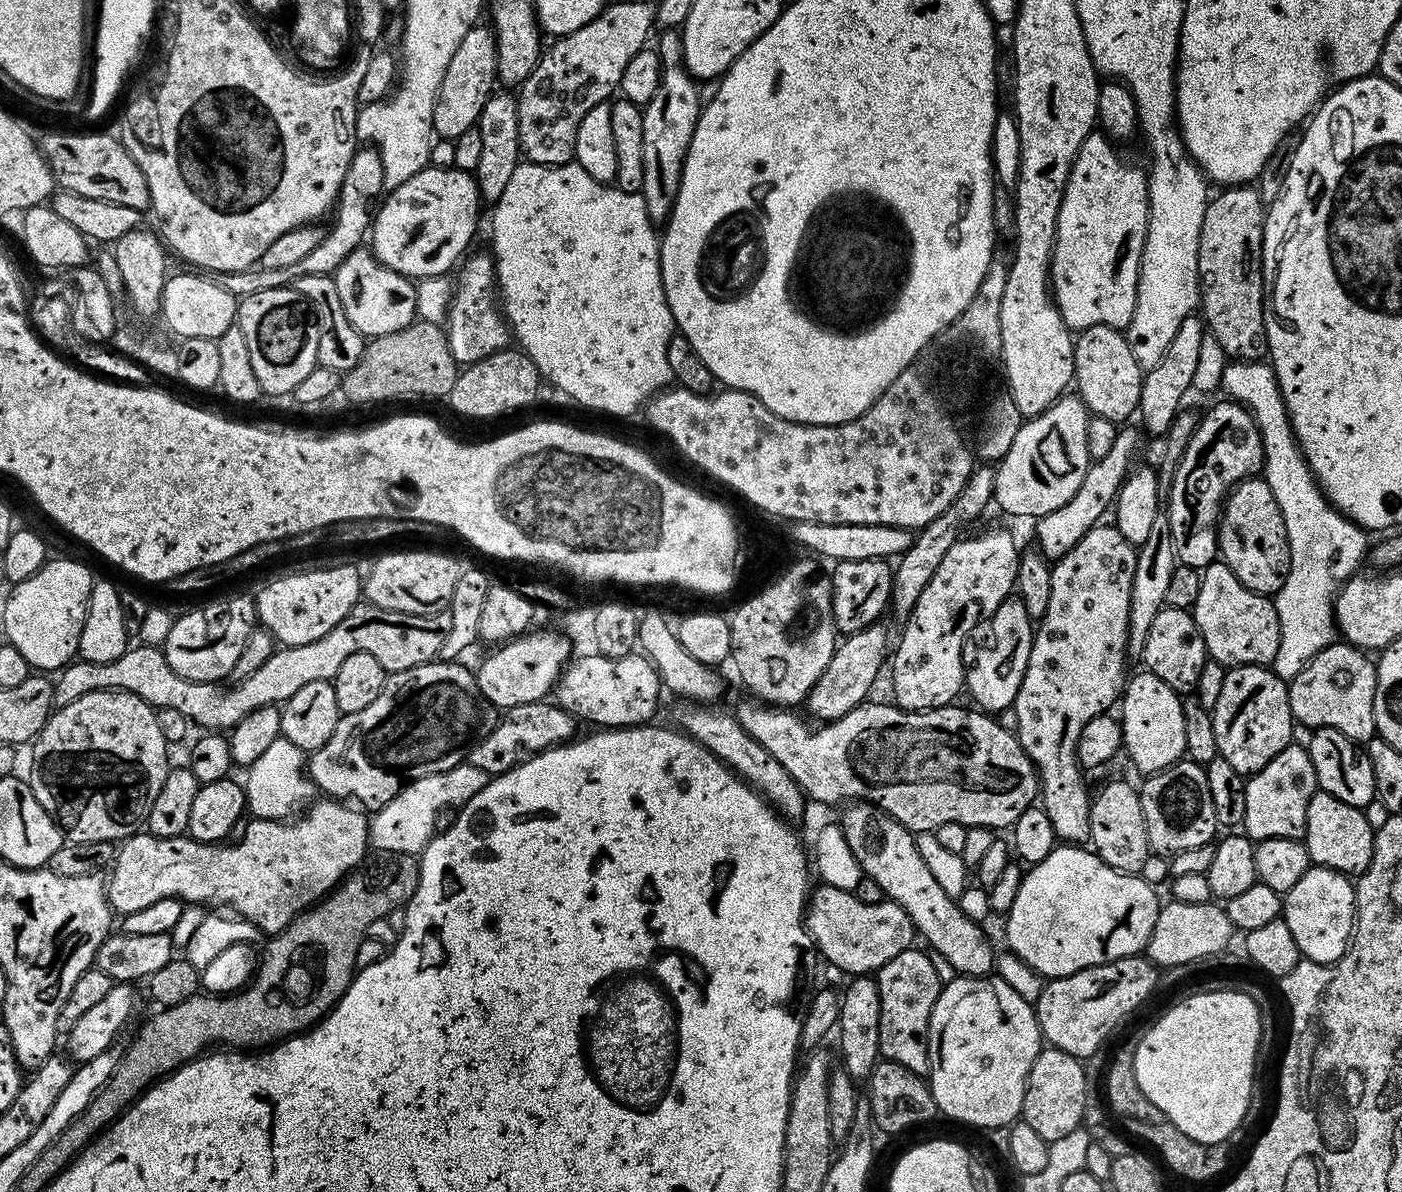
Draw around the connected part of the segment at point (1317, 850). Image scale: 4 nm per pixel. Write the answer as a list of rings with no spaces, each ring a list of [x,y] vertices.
[[[1321,790],[1313,794],[1310,806],[1306,806],[1306,830],[1302,839],[1313,865],[1343,872],[1349,878],[1359,877],[1368,869],[1376,841],[1374,830],[1361,809],[1346,805],[1334,794]]]

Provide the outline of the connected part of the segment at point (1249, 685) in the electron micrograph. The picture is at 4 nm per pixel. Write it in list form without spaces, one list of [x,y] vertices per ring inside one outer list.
[[[1243,664],[1237,668],[1225,671],[1222,682],[1222,694],[1218,694],[1218,702],[1212,709],[1212,721],[1214,722],[1214,739],[1218,741],[1218,754],[1238,770],[1238,774],[1250,777],[1274,754],[1282,754],[1288,744],[1293,743],[1292,726],[1293,718],[1290,710],[1290,698],[1288,697],[1288,684],[1271,667],[1262,664]]]

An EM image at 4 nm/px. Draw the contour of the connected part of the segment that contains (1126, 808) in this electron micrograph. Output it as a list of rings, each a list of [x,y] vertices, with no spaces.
[[[1112,780],[1100,793],[1091,797],[1090,810],[1090,844],[1096,855],[1101,856],[1111,868],[1120,872],[1138,874],[1142,870],[1146,858],[1150,854],[1148,835],[1146,834],[1146,818],[1142,814],[1142,802],[1137,785],[1127,784],[1124,780]]]

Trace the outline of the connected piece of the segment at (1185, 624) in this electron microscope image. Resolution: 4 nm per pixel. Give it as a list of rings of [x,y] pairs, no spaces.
[[[1164,607],[1158,618],[1154,618],[1150,634],[1146,637],[1143,667],[1162,678],[1162,682],[1166,682],[1166,686],[1170,686],[1178,694],[1192,694],[1195,693],[1198,678],[1202,675],[1202,666],[1209,658],[1206,642],[1194,622],[1191,611],[1187,608]]]

